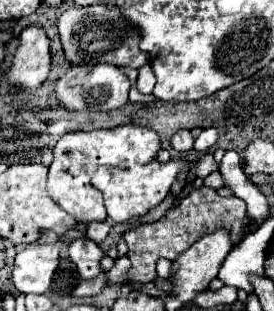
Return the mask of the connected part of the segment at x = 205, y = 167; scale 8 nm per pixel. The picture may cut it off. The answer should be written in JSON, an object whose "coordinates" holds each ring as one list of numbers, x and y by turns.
{"coordinates":[[206,153,206,155,202,155,198,161,196,161,196,165,194,165,194,169,196,169,196,175,198,177,206,177,206,175,210,175,212,171,216,171,220,167,220,163,216,163,214,159,212,159,212,155,210,153]]}

